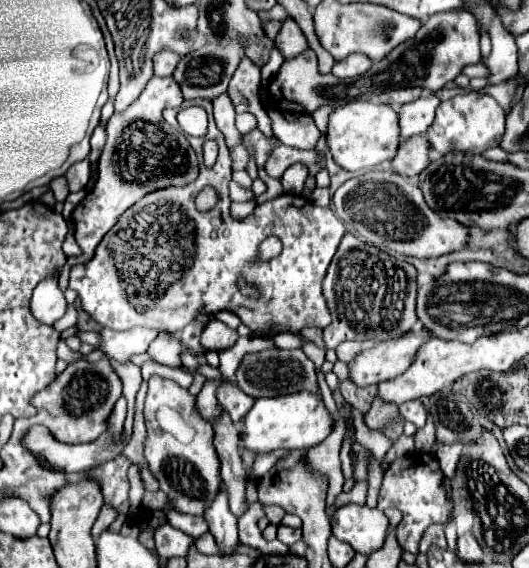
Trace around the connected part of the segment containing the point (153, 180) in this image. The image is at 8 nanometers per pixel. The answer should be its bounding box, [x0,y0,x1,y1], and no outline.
[60,77,198,291]

